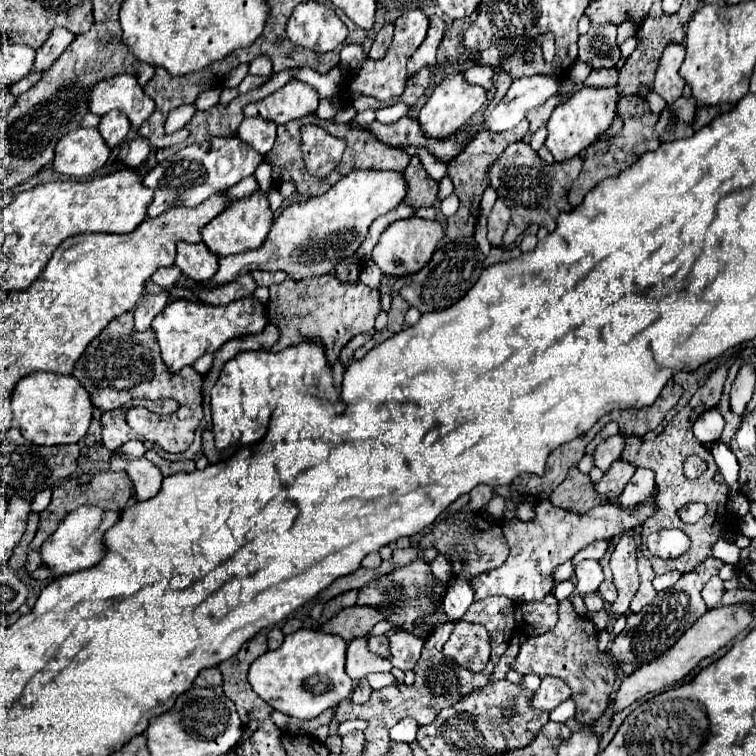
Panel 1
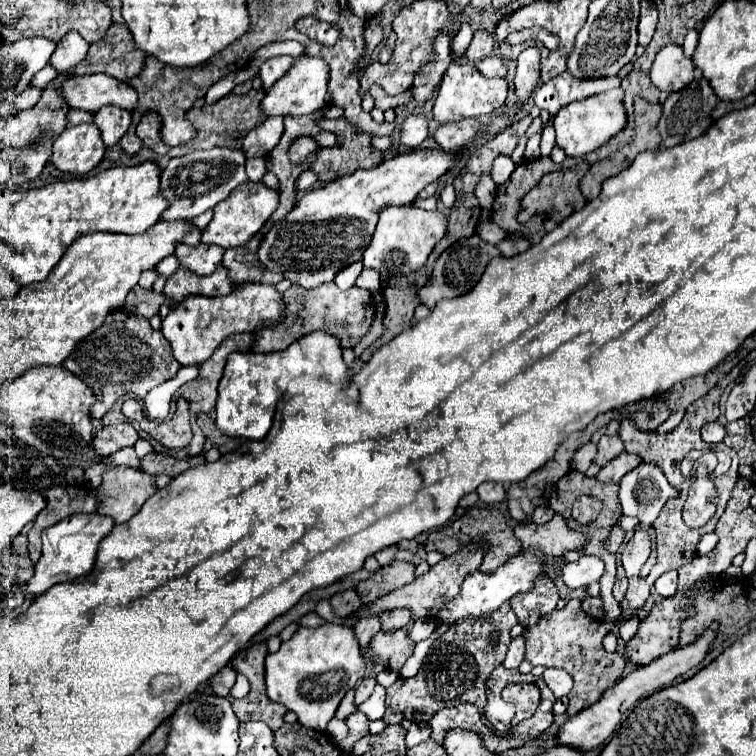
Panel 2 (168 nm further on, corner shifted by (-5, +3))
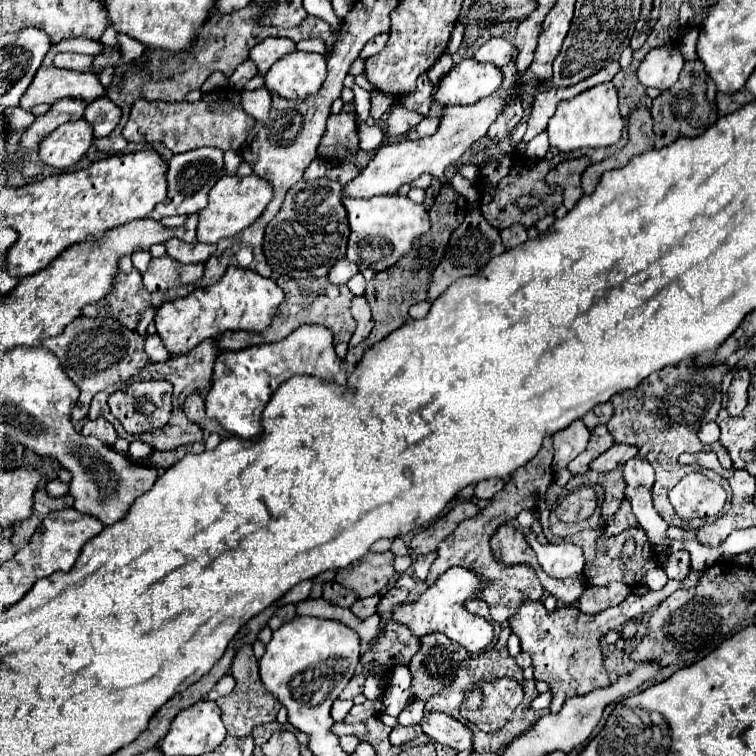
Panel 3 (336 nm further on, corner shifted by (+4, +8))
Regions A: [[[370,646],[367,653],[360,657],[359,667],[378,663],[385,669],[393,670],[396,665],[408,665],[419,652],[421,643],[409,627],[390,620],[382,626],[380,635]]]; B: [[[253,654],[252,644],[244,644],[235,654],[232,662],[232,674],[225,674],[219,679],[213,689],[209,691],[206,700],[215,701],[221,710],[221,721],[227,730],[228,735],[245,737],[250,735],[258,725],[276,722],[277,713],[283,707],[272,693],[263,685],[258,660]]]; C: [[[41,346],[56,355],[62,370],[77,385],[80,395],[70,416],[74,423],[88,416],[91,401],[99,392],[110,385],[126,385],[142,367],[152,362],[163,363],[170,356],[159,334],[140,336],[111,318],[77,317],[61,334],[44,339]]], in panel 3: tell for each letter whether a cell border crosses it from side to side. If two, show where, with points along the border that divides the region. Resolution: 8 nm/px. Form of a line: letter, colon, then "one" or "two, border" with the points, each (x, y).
A: one
B: two, border (232, 674), (235, 682), (234, 686), (227, 694), (215, 701)
C: two, border (147, 336), (142, 348), (152, 361)

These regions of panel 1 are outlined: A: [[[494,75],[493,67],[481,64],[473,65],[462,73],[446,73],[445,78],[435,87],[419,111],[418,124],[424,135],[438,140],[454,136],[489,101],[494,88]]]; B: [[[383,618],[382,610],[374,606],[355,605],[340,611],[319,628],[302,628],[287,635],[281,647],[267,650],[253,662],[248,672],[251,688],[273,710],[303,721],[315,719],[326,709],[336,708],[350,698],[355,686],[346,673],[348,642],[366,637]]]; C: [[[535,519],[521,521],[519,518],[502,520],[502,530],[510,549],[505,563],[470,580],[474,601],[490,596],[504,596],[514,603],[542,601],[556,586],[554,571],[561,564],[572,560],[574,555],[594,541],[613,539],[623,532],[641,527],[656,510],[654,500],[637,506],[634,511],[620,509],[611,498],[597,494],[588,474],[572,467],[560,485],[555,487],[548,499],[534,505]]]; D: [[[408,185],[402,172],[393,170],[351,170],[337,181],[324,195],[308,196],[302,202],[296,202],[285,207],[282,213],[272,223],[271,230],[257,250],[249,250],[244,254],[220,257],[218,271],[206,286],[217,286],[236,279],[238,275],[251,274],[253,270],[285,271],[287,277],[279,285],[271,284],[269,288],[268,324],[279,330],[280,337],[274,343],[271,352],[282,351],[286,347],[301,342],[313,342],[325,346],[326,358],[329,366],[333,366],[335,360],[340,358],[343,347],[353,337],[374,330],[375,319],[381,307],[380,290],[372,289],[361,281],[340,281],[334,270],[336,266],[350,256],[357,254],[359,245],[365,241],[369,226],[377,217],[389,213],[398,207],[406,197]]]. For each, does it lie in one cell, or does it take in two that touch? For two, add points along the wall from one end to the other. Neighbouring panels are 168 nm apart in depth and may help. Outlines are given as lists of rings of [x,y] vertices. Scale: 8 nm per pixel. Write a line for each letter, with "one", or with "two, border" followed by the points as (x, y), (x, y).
A: two, border (464, 72), (463, 75), (469, 82), (482, 86), (489, 93)
B: two, border (319, 629), (336, 633), (347, 642)
C: two, border (548, 499), (552, 504), (577, 514), (584, 513), (596, 504), (605, 504), (610, 501)
D: two, border (332, 273), (305, 277), (297, 281), (287, 276)

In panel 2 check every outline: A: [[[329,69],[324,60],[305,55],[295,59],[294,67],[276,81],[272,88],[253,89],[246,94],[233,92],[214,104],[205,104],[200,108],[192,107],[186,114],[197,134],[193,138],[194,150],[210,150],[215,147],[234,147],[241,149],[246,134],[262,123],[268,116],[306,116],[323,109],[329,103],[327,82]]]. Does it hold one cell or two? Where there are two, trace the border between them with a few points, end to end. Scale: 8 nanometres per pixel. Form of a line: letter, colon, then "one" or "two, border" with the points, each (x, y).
A: two, border (266, 90), (258, 104), (260, 110), (266, 116)

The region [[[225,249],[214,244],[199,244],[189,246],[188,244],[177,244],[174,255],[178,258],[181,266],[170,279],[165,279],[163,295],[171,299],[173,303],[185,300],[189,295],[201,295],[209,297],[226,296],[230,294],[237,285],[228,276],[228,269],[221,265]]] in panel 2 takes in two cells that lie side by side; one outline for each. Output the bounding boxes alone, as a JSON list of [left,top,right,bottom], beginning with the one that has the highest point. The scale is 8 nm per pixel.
[[174,244,225,276],[163,265,237,303]]

